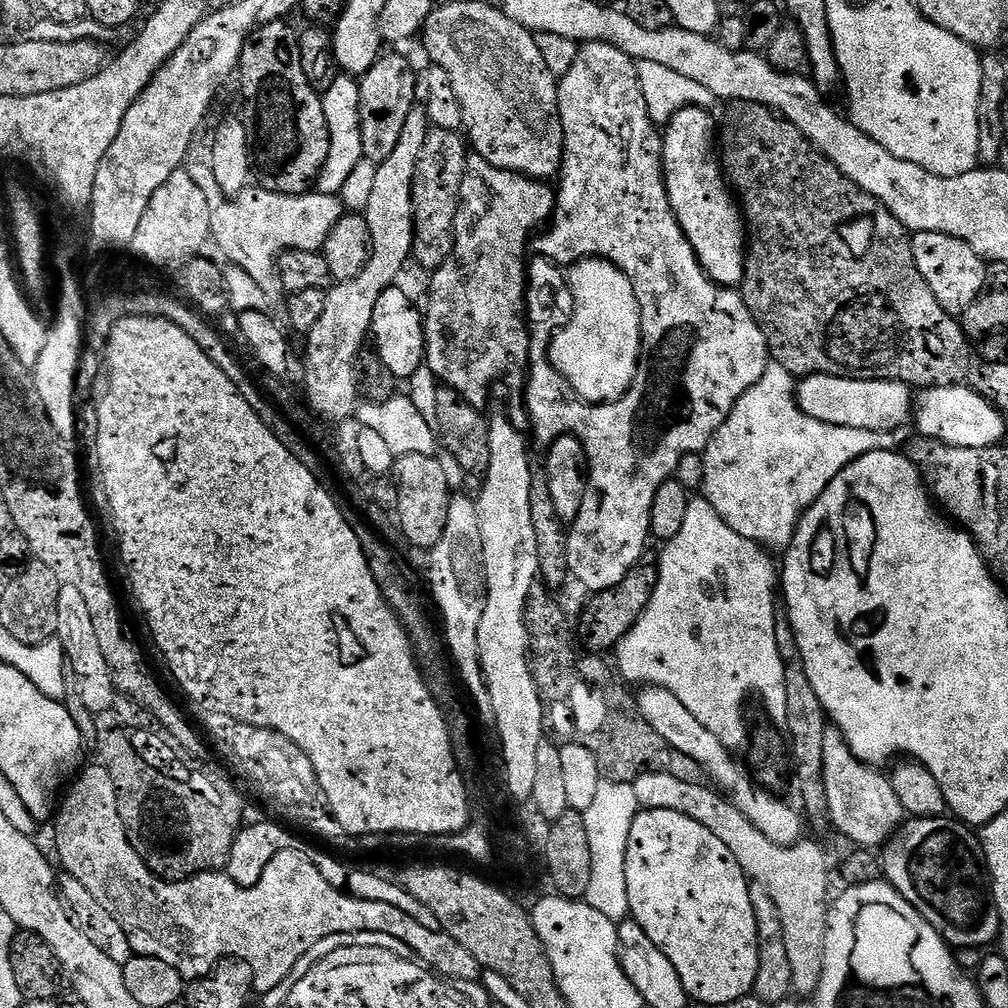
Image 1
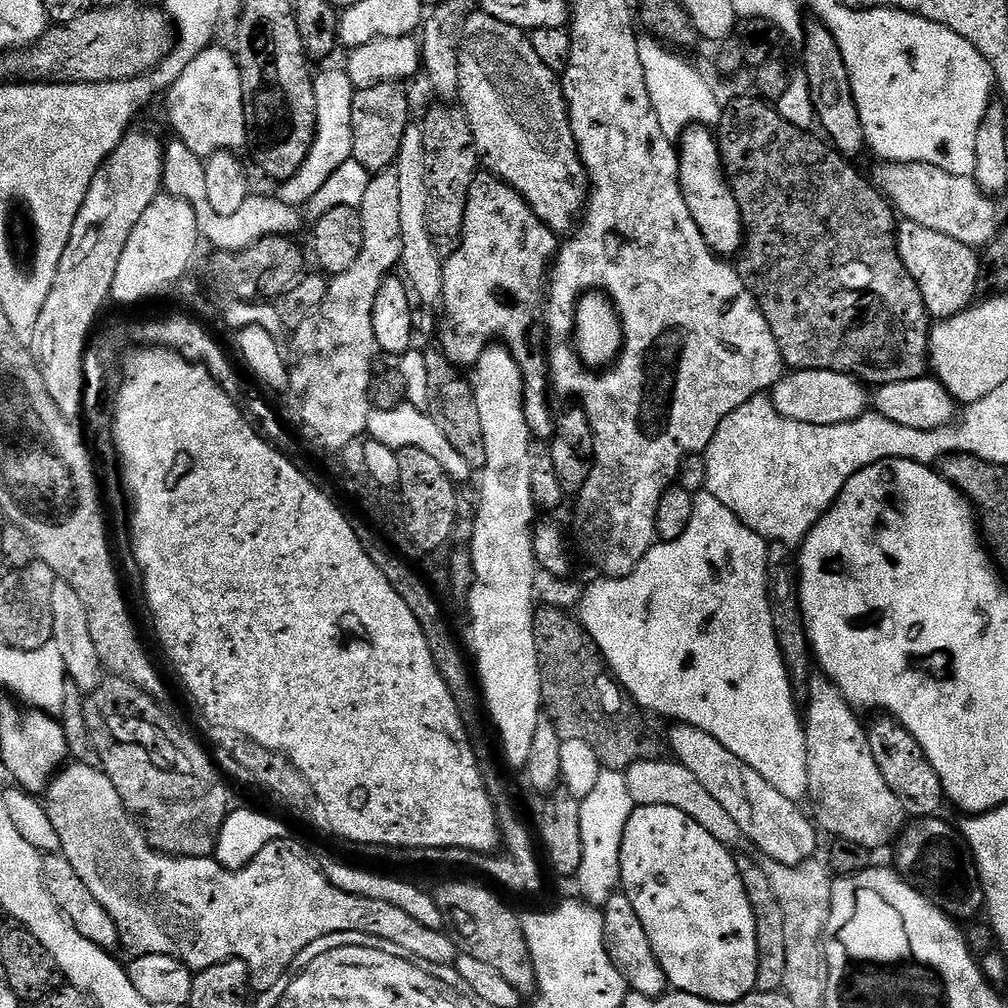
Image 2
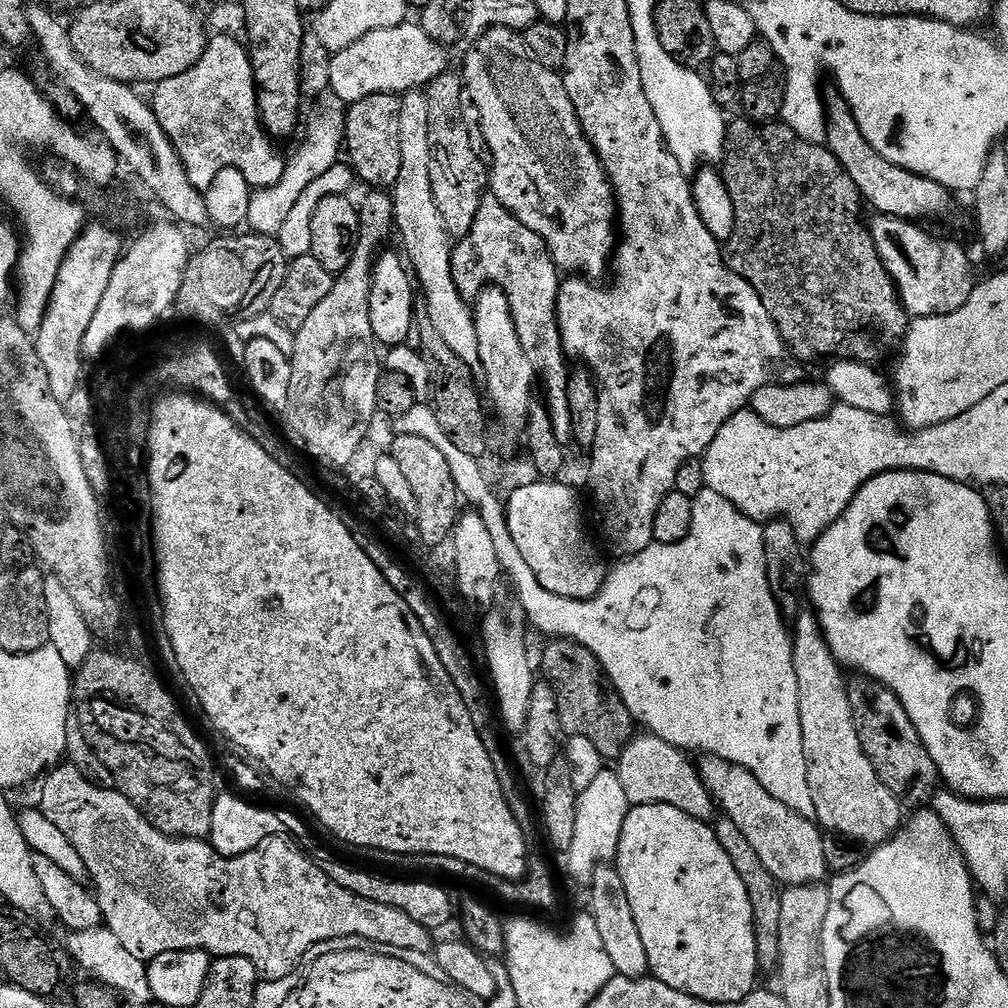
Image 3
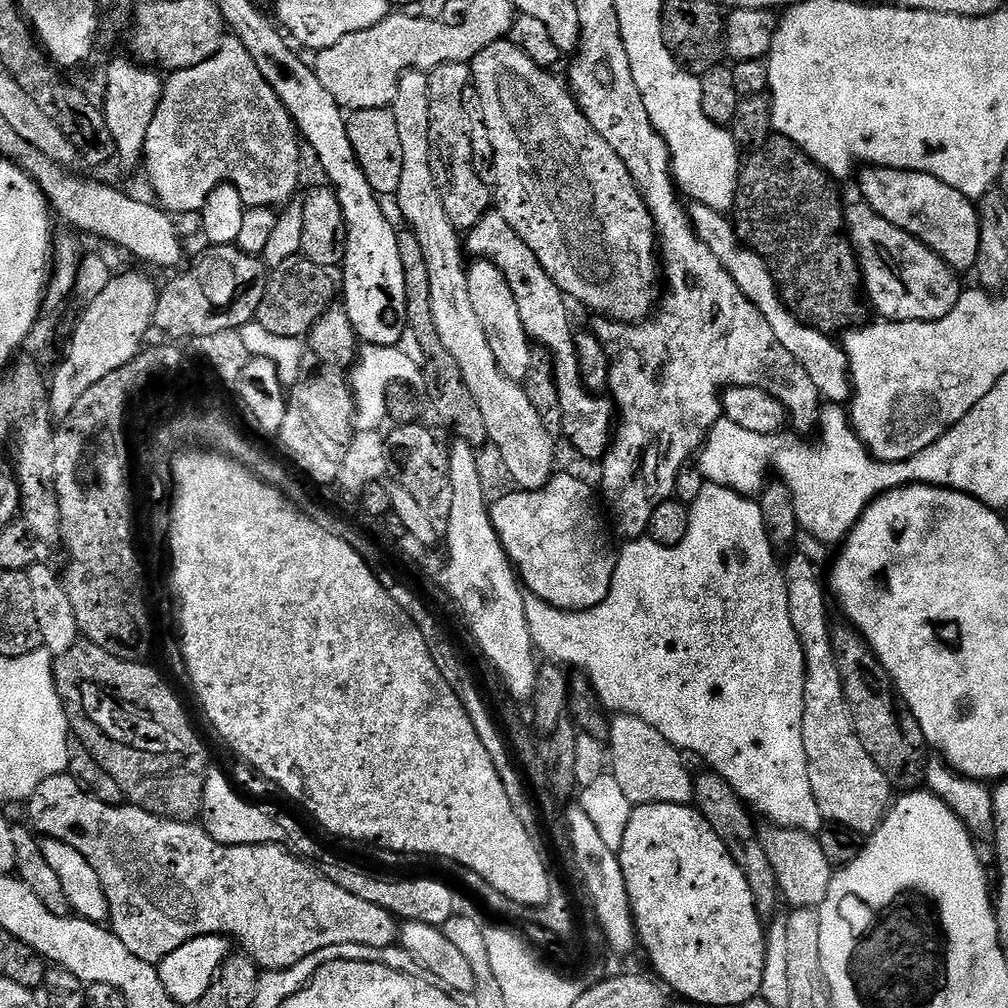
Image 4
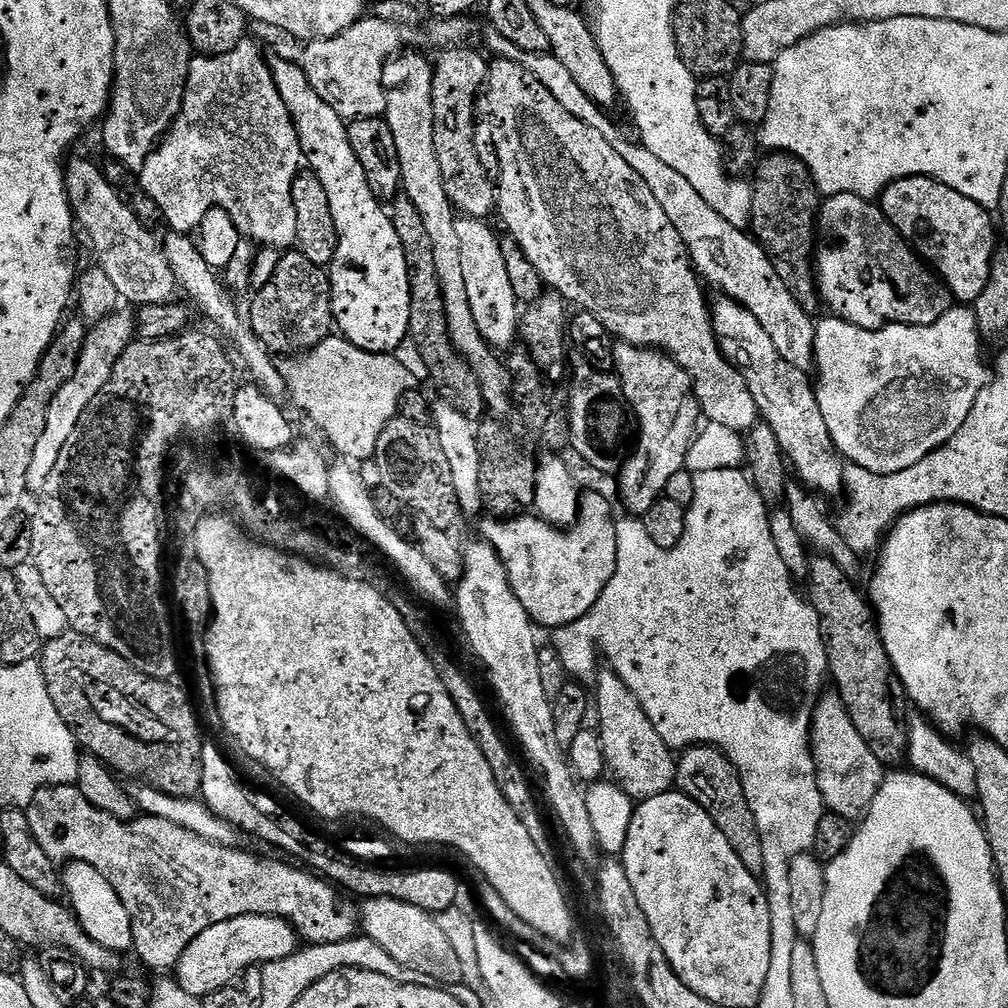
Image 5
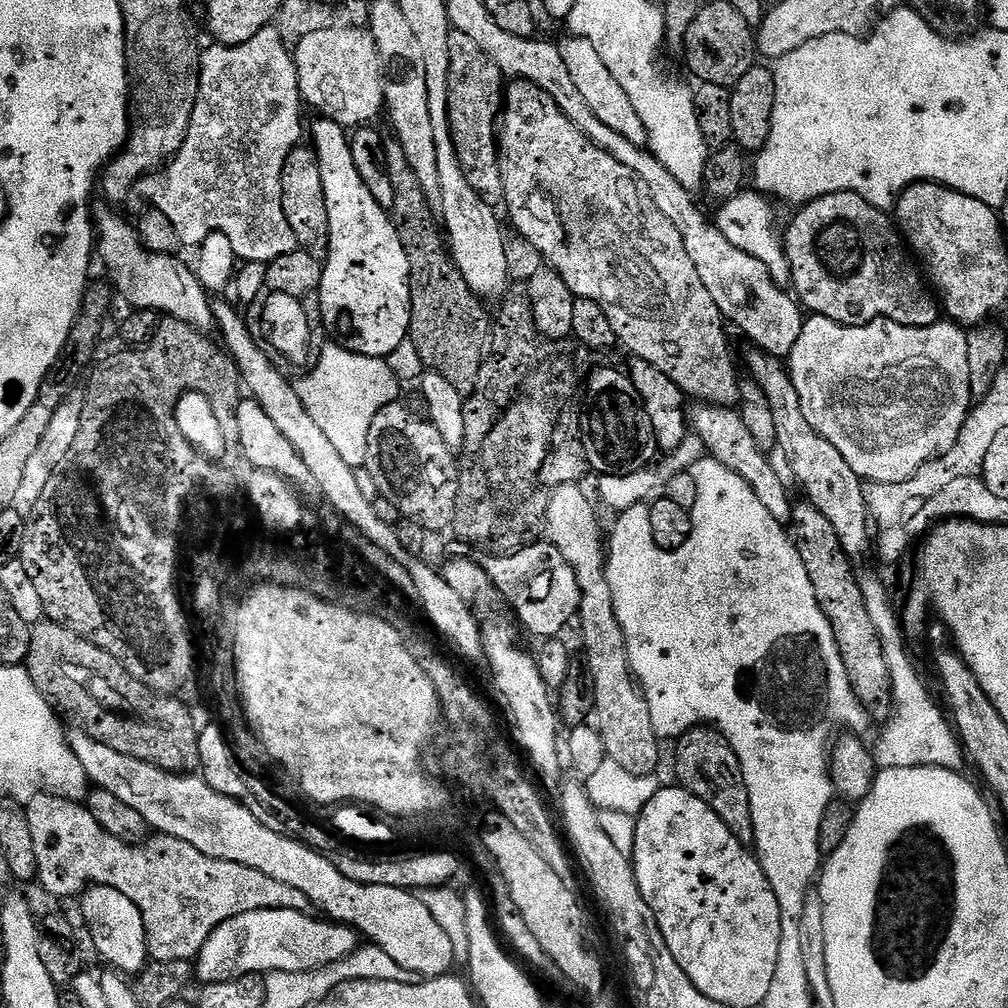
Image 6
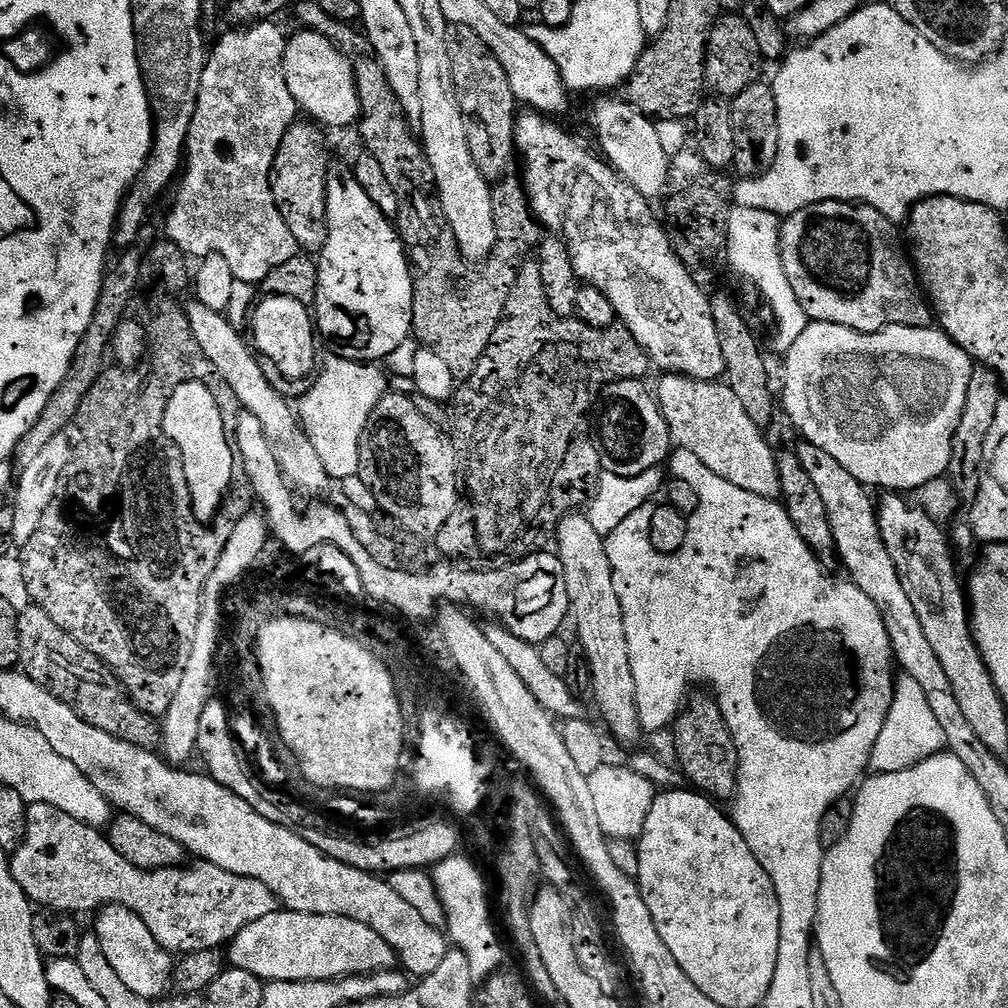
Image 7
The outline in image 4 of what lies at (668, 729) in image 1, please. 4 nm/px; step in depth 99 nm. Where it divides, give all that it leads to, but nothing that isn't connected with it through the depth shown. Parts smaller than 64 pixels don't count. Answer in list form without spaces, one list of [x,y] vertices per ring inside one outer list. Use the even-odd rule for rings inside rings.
[[[774,826],[761,835],[761,840],[770,866],[774,867],[783,901],[793,909],[817,909],[825,901],[834,875],[832,863],[823,853],[819,839],[813,833]]]

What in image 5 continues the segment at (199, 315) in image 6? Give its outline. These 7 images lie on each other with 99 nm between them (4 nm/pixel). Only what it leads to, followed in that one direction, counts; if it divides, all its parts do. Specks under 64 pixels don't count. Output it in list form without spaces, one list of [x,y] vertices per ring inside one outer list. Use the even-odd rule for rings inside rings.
[[[69,159],[64,166],[64,181],[68,190],[68,201],[77,225],[88,235],[92,248],[96,251],[98,266],[106,272],[114,282],[121,301],[143,306],[146,304],[170,304],[177,299],[178,281],[174,270],[170,270],[170,262],[166,258],[161,241],[155,240],[153,233],[139,221],[129,201],[120,197],[121,189],[112,185],[104,177],[103,167],[99,163],[91,164],[88,160]]]

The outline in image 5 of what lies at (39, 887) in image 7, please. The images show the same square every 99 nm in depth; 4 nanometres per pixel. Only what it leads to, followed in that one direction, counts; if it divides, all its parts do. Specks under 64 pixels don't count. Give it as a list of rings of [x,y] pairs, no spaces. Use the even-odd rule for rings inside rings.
[[[54,784],[38,790],[26,811],[30,830],[34,830],[34,838],[38,838],[38,846],[42,846],[52,860],[89,863],[114,886],[130,916],[134,955],[148,968],[175,969],[182,950],[186,950],[202,930],[246,914],[282,918],[296,929],[301,941],[308,944],[346,942],[361,931],[361,909],[357,905],[355,908],[351,899],[338,894],[329,881],[295,863],[267,860],[264,856],[243,852],[240,846],[215,844],[206,838],[198,838],[198,834],[176,826],[174,822],[166,822],[166,818],[140,814],[133,820],[119,820],[96,809],[71,784]]]

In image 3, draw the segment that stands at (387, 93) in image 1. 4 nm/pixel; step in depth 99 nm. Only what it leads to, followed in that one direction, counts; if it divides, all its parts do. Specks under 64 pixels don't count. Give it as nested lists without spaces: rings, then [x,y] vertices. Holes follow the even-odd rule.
[[[374,95],[347,109],[344,117],[346,160],[355,172],[355,179],[360,184],[369,184],[369,189],[391,190],[398,182],[398,173],[402,170],[402,130],[398,126],[401,118],[400,96]]]

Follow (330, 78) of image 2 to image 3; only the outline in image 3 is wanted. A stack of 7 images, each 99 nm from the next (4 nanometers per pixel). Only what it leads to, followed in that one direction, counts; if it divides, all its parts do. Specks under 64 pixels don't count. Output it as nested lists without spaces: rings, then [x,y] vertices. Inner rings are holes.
[[[331,94],[325,96],[325,100],[320,104],[320,109],[309,120],[307,117],[306,128],[308,124],[308,137],[305,138],[304,145],[292,157],[290,155],[287,157],[282,178],[278,178],[278,182],[274,186],[263,190],[256,190],[252,193],[246,224],[247,227],[252,227],[249,229],[257,236],[277,237],[279,231],[282,230],[283,222],[289,217],[290,210],[297,205],[298,198],[301,197],[306,186],[317,181],[322,174],[326,173],[326,170],[330,170],[341,159],[342,149],[344,148],[344,117],[346,115],[346,105],[337,96]]]

